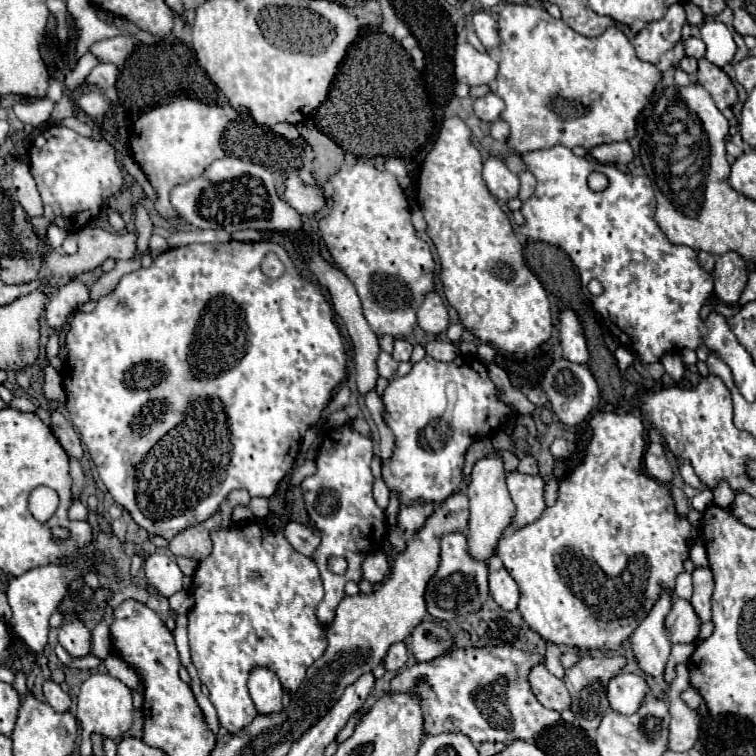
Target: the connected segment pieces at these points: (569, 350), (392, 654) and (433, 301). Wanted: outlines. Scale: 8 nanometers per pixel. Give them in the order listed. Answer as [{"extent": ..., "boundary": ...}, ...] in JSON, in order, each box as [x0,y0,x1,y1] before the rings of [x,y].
[{"extent":[560,310,588,364],"boundary":[[[564,310],[560,314],[560,346],[562,356],[576,364],[588,362],[588,346],[584,338],[584,330],[572,310]]]},{"extent":[386,642,408,670],"boundary":[[[404,642],[392,644],[386,654],[386,670],[400,670],[408,662],[408,648]]]},{"extent":[418,292,450,334],"boundary":[[[436,292],[426,294],[424,304],[418,310],[418,326],[428,334],[442,334],[448,328],[448,320],[450,316],[444,300]]]}]

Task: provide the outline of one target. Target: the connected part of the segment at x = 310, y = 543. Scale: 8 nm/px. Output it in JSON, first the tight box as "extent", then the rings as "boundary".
{"extent":[284,522,320,558],"boundary":[[[288,522],[284,528],[284,536],[296,552],[300,552],[308,558],[312,558],[314,550],[318,548],[318,542],[320,542],[320,538],[308,526],[304,526],[300,522]]]}

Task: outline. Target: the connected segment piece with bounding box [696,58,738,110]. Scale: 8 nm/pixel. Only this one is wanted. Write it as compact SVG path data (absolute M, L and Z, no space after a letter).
M704 58L698 62L696 80L702 82L702 86L710 92L712 100L716 102L716 106L718 106L720 110L730 108L730 106L738 100L736 88L734 88L734 84L732 84L732 80L728 78L728 74L726 74L722 68L710 64L710 62L704 60Z

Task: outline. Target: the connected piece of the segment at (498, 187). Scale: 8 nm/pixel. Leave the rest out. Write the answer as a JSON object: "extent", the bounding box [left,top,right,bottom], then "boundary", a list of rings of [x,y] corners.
{"extent":[484,156,520,202],"boundary":[[[490,156],[484,162],[484,182],[490,192],[502,202],[508,202],[518,196],[520,180],[506,168],[506,164],[498,156]]]}

